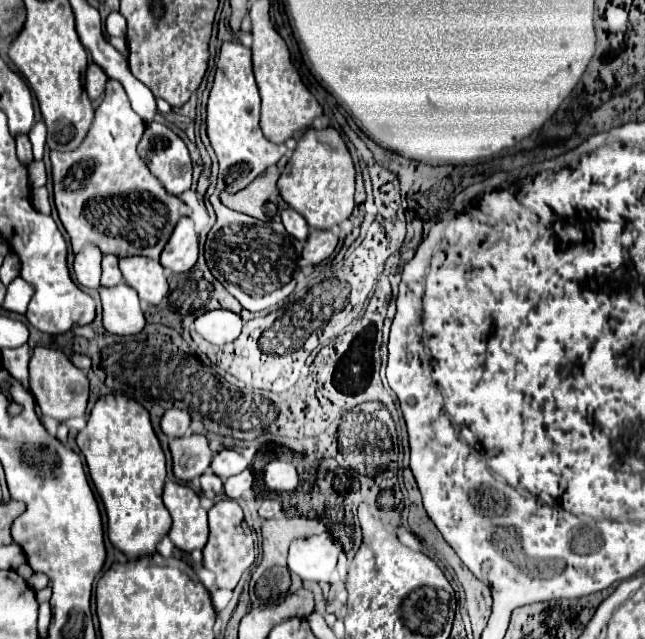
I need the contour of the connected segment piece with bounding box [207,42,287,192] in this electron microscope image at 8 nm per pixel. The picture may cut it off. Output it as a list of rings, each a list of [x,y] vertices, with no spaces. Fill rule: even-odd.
[[[225,42],[217,60],[217,72],[207,102],[207,134],[219,160],[217,190],[239,192],[249,186],[259,174],[287,152],[285,144],[269,142],[259,126],[259,92],[253,78],[251,50],[239,42]]]

